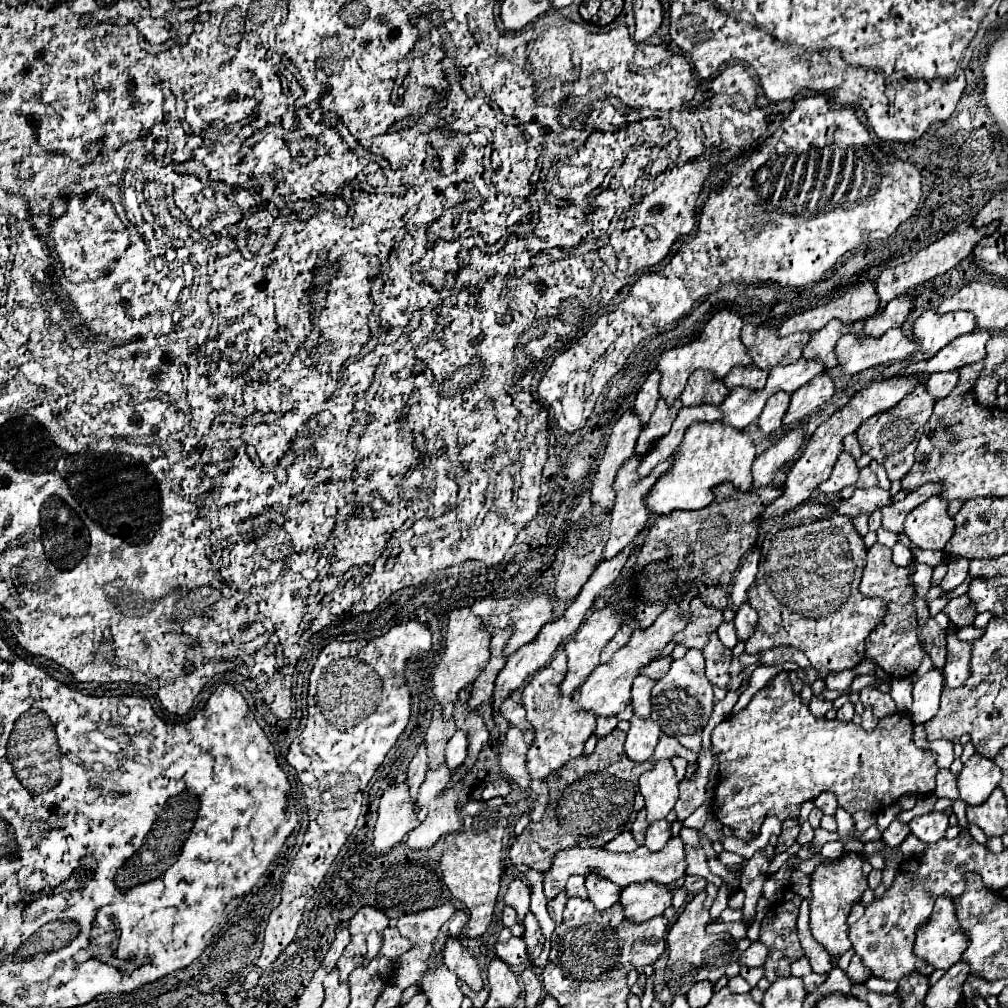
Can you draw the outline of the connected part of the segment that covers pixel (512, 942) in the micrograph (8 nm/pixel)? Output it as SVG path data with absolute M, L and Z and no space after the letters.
M503 929L495 947L495 955L509 967L517 967L527 959L526 946L521 937L513 937L509 929Z

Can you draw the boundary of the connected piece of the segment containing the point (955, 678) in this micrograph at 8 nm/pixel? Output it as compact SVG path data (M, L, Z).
M957 625L947 627L947 665L945 665L945 687L957 687L971 675L971 641L957 639Z

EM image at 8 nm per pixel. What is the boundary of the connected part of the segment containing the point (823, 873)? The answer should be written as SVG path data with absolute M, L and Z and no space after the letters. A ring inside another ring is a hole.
M851 853L845 855L845 859L835 861L835 863L825 863L819 865L817 871L811 875L811 931L813 937L827 949L827 953L841 955L851 947L849 941L849 925L847 925L847 915L851 911L851 905L863 895L867 889L867 879L861 873L861 857Z

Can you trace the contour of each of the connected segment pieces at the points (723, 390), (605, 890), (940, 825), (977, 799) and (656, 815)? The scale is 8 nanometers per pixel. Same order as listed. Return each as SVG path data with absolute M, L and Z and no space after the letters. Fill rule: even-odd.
M699 369L689 377L689 383L681 393L681 401L685 407L703 403L719 405L727 397L727 393L729 389L723 385L723 379L717 379L715 375L711 375L711 371Z
M589 875L587 877L587 891L589 891L589 899L595 903L597 909L609 909L619 901L619 885L597 877L597 875Z
M931 811L931 813L925 813L921 817L915 817L909 823L909 827L911 827L911 833L917 835L921 841L935 843L935 841L945 837L945 831L949 827L949 815L939 813L939 811Z
M973 755L965 763L961 775L957 777L961 799L967 801L969 805L981 805L999 785L999 781L1001 781L1001 771L991 759L983 755Z
M661 759L655 763L651 771L645 771L639 779L641 795L645 797L647 821L653 823L657 819L665 819L667 813L677 803L677 787L679 781L675 777L675 769L669 759Z

